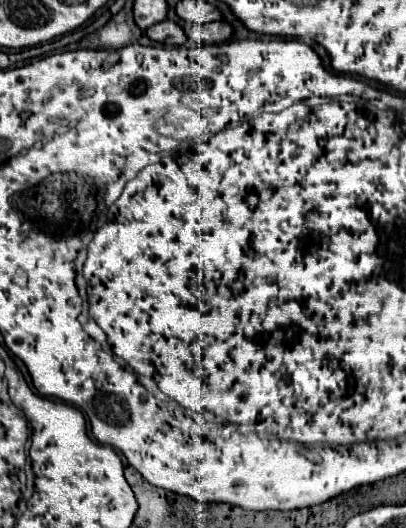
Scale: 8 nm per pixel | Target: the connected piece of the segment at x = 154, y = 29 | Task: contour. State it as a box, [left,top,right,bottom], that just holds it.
[146,20,186,46]

